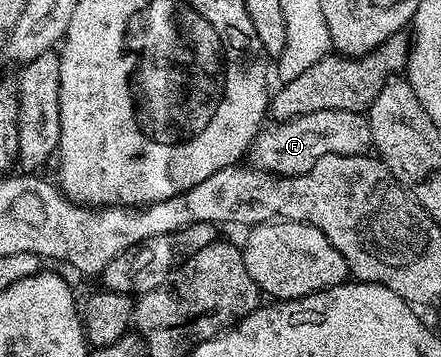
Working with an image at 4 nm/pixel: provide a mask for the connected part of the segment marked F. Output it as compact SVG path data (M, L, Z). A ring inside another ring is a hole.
M312 111L312 115L300 115L291 121L280 121L263 128L262 132L254 139L252 146L253 164L266 173L276 173L279 177L295 177L307 173L313 165L324 155L352 155L361 157L371 148L372 131L370 118L366 113L353 113L352 111Z

